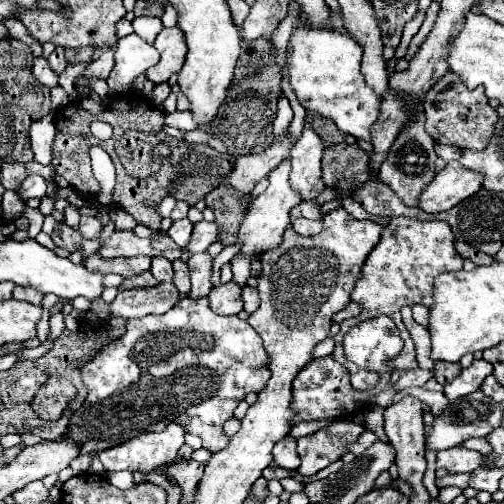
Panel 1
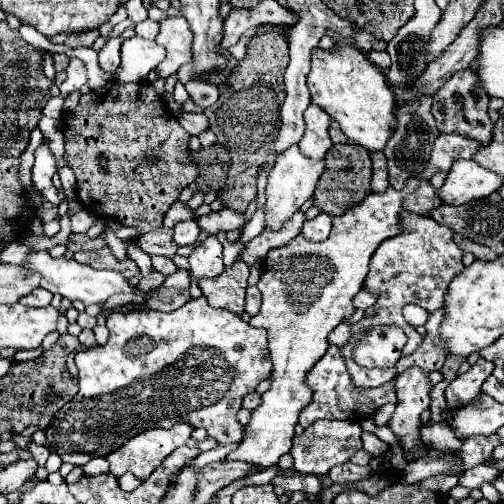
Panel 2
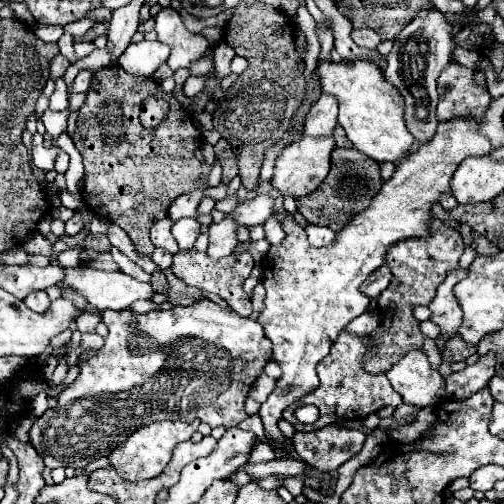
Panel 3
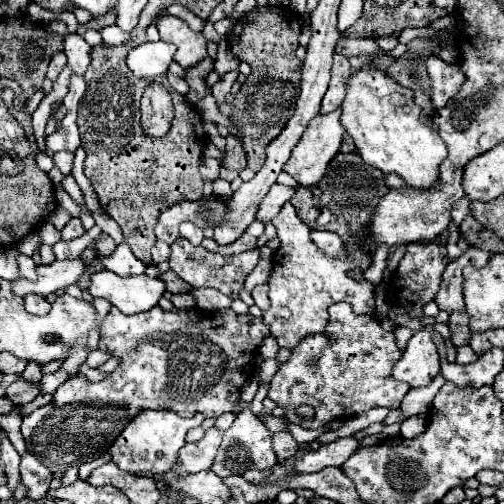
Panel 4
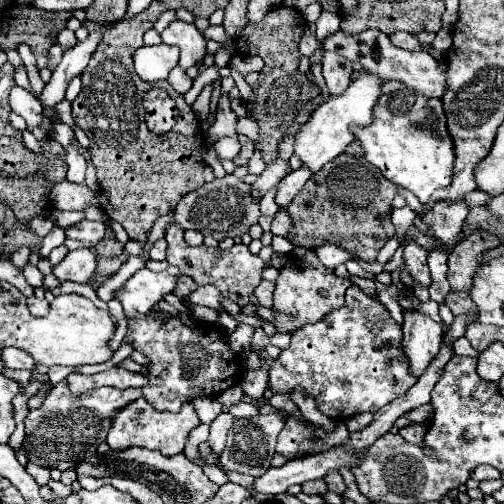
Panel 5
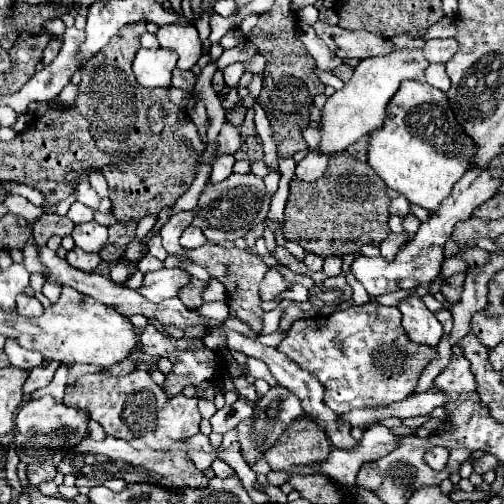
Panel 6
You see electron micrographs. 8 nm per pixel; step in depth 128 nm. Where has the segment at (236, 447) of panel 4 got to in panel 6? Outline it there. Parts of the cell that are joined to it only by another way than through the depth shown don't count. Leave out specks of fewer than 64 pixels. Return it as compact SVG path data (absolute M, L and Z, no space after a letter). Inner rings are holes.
M276 386L276 388L270 388L270 392L258 400L256 408L254 408L254 416L250 416L248 420L242 420L238 426L236 426L236 432L238 432L238 444L240 444L240 452L242 452L242 458L246 464L256 464L260 458L264 458L264 454L276 444L278 436L284 432L284 428L296 418L302 414L302 406L300 406L300 400L288 392L286 388L282 386Z

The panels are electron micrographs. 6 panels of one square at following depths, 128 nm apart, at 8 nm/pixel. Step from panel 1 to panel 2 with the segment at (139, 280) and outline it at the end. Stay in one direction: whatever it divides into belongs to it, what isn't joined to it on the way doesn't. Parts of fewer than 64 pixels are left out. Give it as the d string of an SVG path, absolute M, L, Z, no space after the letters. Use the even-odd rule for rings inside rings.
M152 270L150 274L144 276L144 278L140 278L140 282L138 282L138 288L142 290L142 292L152 292L152 290L156 290L156 288L160 288L160 284L164 282L164 274L160 274L160 272L156 272L156 270Z

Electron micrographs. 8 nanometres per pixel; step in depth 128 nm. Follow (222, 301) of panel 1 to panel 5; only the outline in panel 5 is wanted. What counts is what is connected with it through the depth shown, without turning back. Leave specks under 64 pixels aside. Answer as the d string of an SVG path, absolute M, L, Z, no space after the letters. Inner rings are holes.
M172 226L166 232L166 242L168 242L168 254L166 254L166 262L172 266L178 266L182 274L190 276L196 284L206 286L206 284L214 284L222 296L230 298L232 302L236 302L240 308L246 306L250 302L250 294L254 292L254 288L260 284L260 274L264 268L264 262L260 260L260 256L252 254L248 250L248 246L244 244L234 244L228 250L220 250L217 247L188 246L184 242L184 230L180 226Z

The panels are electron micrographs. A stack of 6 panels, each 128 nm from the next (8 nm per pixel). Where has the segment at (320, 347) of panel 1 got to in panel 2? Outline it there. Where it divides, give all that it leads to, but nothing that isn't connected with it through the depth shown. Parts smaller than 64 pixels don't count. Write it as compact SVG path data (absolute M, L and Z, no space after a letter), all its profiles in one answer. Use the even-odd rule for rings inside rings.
M338 324L332 334L328 336L328 344L332 346L342 346L350 338L350 326L348 324Z

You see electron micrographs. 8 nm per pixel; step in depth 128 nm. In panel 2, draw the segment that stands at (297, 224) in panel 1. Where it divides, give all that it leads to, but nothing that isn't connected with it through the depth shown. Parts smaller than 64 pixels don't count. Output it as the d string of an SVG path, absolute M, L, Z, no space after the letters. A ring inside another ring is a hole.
M316 216L316 218L306 220L302 226L302 236L312 242L322 242L330 234L330 226L332 226L330 222L332 222L330 216Z

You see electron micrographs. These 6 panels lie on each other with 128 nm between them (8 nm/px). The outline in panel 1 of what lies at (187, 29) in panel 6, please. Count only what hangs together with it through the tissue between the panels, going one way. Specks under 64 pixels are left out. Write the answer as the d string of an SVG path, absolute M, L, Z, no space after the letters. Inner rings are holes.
M178 26L174 28L162 28L162 32L156 36L154 48L160 52L160 62L152 68L148 68L146 76L154 84L168 82L168 78L176 72L180 72L186 56L186 40Z

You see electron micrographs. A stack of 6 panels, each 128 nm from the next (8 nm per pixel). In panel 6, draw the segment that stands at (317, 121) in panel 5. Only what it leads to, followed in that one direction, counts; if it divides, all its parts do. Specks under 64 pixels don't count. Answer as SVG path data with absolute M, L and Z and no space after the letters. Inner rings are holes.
M398 48L388 56L374 56L360 62L354 70L354 76L344 84L344 88L334 92L324 104L322 116L320 116L322 140L316 148L308 148L308 150L316 150L320 154L336 154L340 150L346 150L350 144L354 144L358 138L366 136L368 132L380 128L386 118L386 104L394 96L400 82L402 80L420 82L424 78L426 68L428 68L428 62L420 48L414 48L414 50Z

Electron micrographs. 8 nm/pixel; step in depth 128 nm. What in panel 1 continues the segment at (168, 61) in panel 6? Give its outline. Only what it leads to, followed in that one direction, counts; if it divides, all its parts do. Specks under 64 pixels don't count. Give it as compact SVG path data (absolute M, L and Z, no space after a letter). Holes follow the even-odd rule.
M136 34L124 36L118 40L116 64L106 82L114 92L126 92L132 88L134 78L154 66L156 60L160 60L160 54L152 44Z

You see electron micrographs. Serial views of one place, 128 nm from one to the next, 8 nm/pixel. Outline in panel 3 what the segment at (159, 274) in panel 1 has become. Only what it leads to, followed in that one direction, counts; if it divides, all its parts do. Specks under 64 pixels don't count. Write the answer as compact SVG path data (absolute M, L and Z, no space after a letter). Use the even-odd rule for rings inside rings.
M156 248L154 254L152 254L152 260L154 264L160 268L160 270L168 270L172 266L172 256L168 252L164 252L162 248Z

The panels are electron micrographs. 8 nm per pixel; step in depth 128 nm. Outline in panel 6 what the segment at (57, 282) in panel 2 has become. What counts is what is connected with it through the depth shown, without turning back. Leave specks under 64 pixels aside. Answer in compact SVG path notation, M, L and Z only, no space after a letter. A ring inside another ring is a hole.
M162 268L158 272L146 272L142 286L138 288L138 292L148 298L150 302L162 302L166 298L172 298L178 294L178 290L190 280L190 274L186 274L180 268Z

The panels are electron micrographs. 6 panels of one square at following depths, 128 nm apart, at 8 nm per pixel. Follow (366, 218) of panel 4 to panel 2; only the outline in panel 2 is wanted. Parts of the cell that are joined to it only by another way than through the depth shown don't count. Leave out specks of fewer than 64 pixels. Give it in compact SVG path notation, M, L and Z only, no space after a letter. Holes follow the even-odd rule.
M336 144L326 152L324 164L326 164L324 174L320 176L314 192L314 200L320 212L326 212L330 216L340 216L370 194L372 162L366 148L360 148L358 144Z

